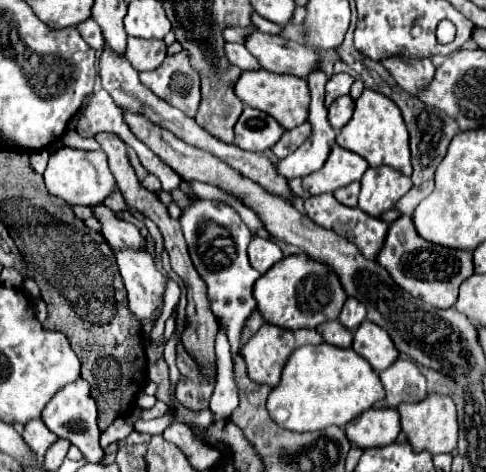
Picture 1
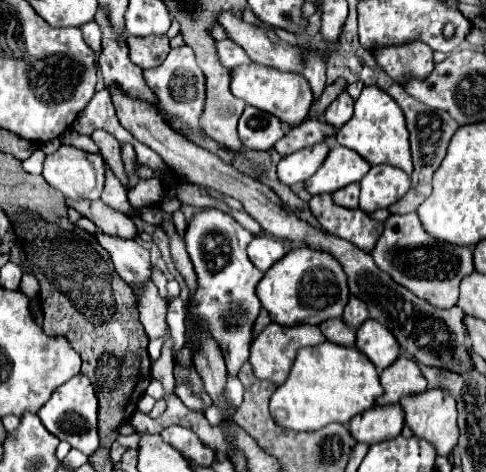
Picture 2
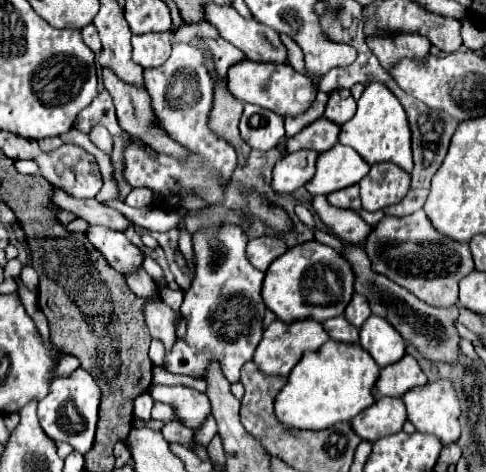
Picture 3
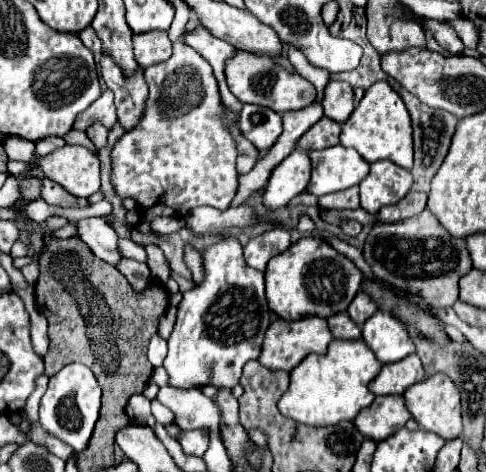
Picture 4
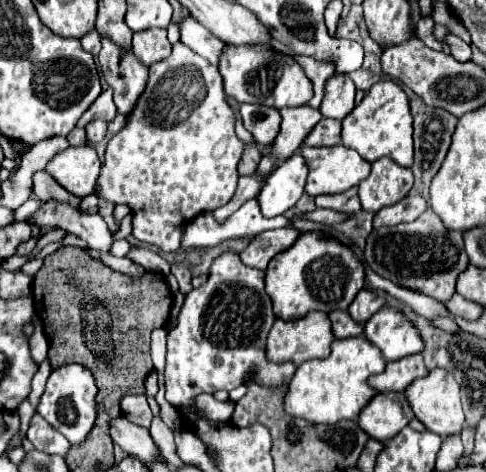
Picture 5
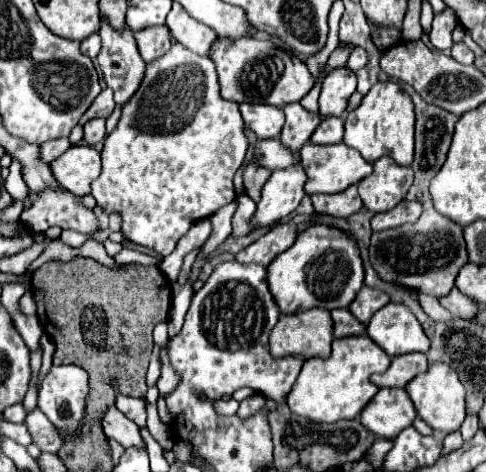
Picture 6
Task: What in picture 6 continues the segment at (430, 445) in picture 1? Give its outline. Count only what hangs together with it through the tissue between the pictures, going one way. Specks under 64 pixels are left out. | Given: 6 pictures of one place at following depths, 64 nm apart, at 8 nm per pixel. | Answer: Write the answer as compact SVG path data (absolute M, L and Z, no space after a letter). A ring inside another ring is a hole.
M432 364L424 374L416 376L414 380L408 382L406 392L410 394L418 416L430 424L434 430L450 434L460 428L460 424L466 418L466 392L464 386L460 384L460 378L456 376L454 368L448 368L446 364Z

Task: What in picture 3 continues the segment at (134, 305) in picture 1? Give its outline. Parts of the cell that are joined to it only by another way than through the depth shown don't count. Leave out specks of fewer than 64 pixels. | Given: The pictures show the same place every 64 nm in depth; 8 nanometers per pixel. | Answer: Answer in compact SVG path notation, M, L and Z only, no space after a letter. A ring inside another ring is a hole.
M88 224L86 238L120 274L136 272L142 266L142 250L130 244L122 232L116 232L112 228L100 228L98 224Z

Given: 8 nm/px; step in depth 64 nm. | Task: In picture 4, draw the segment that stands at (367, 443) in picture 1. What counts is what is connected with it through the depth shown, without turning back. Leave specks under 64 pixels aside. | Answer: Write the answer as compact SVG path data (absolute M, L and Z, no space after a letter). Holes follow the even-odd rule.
M376 396L374 402L360 410L354 424L370 440L378 442L398 432L408 422L410 412L404 396Z

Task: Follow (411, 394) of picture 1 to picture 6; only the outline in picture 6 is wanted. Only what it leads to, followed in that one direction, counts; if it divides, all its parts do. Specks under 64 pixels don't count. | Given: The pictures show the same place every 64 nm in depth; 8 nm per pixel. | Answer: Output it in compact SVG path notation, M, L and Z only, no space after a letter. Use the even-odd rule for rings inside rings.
M412 352L412 354L392 358L390 368L384 374L372 374L370 380L378 388L404 388L414 376L418 376L426 370L428 370L426 354Z

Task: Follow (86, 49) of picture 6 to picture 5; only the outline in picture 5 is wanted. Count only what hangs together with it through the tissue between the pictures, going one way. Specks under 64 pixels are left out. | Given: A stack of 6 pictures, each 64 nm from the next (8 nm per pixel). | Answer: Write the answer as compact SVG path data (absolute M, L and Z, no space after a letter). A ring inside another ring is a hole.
M96 30L88 32L86 36L82 36L80 42L82 42L82 48L84 48L86 52L90 52L94 58L98 56L98 52L100 52L100 34L98 34Z

